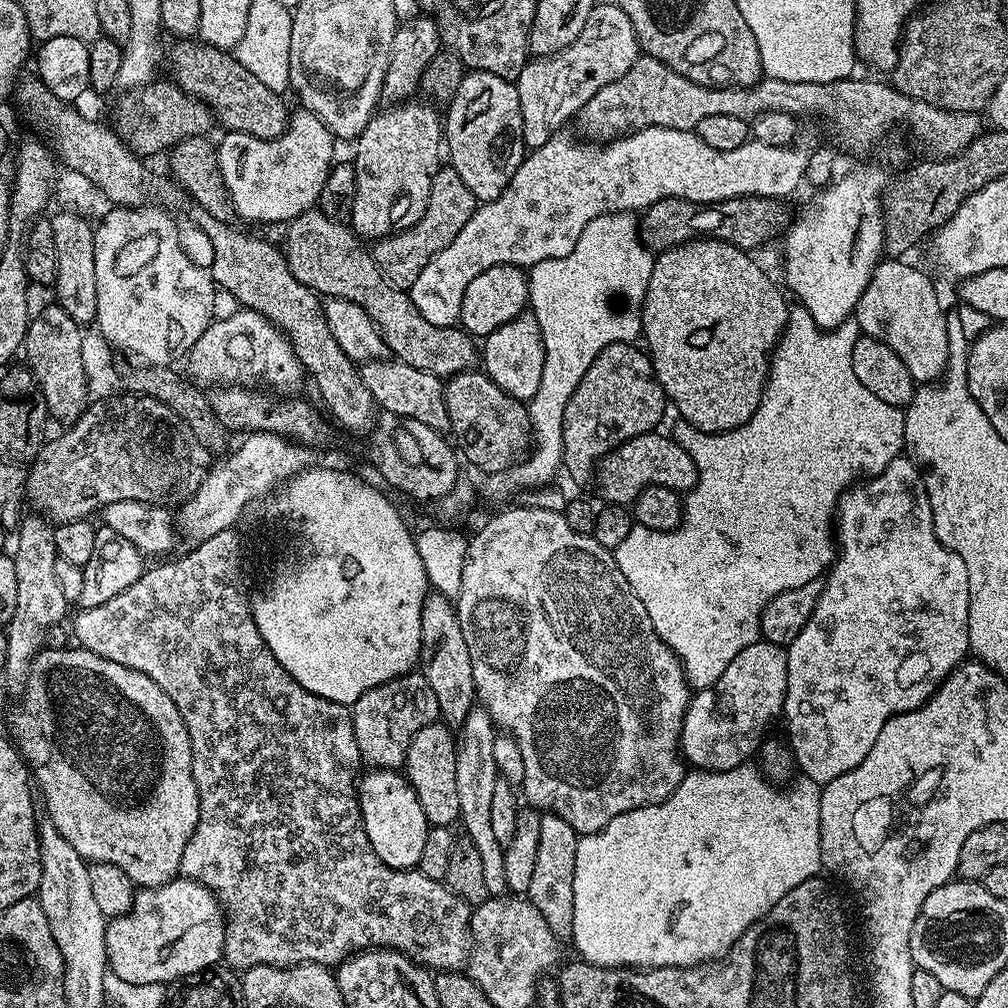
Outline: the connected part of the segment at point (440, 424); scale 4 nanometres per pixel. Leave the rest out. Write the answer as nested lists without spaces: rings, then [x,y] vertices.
[[[395,358],[369,360],[361,363],[359,369],[362,382],[366,382],[366,390],[370,390],[383,411],[393,412],[403,421],[422,422],[422,426],[430,426],[435,432],[443,433],[448,428],[445,381],[441,377],[426,374],[426,370],[414,370],[414,366],[406,366]]]

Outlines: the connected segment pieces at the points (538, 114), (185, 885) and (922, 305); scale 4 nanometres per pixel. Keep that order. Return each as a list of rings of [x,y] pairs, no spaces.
[[[614,2],[597,3],[590,18],[586,18],[586,26],[582,26],[582,34],[553,56],[532,58],[525,63],[522,74],[514,81],[518,90],[518,102],[522,106],[522,134],[524,147],[531,150],[538,146],[546,146],[555,132],[561,131],[568,119],[575,117],[602,90],[602,86],[610,86],[630,66],[634,66],[636,57],[641,55],[640,43],[636,41],[634,26],[630,26],[630,18]]]
[[[177,878],[171,880],[169,884],[163,884],[157,888],[140,888],[136,893],[132,908],[121,916],[114,916],[108,920],[108,929],[106,930],[106,954],[108,955],[108,967],[122,982],[134,982],[135,984],[162,984],[171,985],[180,979],[181,976],[189,976],[195,972],[205,972],[208,968],[217,967],[221,963],[224,954],[224,926],[226,917],[220,901],[216,898],[216,893],[212,892],[206,886],[202,886],[193,880]]]
[[[886,258],[877,264],[854,318],[863,335],[889,346],[902,359],[913,381],[925,384],[935,383],[948,366],[945,311],[933,282],[920,269],[900,258]]]

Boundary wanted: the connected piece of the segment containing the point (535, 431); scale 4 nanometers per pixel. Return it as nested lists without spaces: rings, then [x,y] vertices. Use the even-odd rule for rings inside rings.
[[[614,212],[594,218],[566,258],[543,260],[527,269],[530,315],[542,330],[546,354],[542,386],[526,404],[534,447],[512,467],[491,473],[485,479],[486,499],[504,500],[515,492],[523,494],[556,480],[556,471],[559,473],[564,463],[562,418],[566,402],[578,390],[578,382],[590,370],[590,362],[606,346],[631,344],[641,335],[640,310],[653,263],[653,253],[640,238],[637,217],[631,212]]]

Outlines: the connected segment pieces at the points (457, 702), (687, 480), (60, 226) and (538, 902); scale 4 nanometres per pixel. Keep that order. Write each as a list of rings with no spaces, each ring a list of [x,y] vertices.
[[[438,591],[429,594],[422,606],[422,642],[418,668],[426,682],[430,682],[434,698],[438,698],[443,723],[459,726],[476,700],[474,670],[470,666],[470,650],[466,650],[466,638],[462,638],[462,626],[458,622],[455,603]]]
[[[653,430],[646,434],[638,434],[626,442],[622,442],[612,452],[607,452],[594,469],[594,485],[600,496],[608,504],[631,505],[633,500],[646,486],[666,486],[681,494],[691,493],[699,478],[698,470],[682,450],[682,446],[671,435]]]
[[[79,211],[60,212],[51,217],[54,230],[55,253],[58,258],[58,278],[54,285],[55,303],[59,304],[74,322],[81,326],[91,325],[98,310],[98,282],[94,278],[94,238],[93,225],[87,224]]]
[[[553,812],[543,813],[541,833],[538,838],[538,855],[534,861],[534,875],[526,893],[527,899],[546,918],[546,926],[561,938],[572,935],[574,926],[574,854],[578,834],[570,822],[558,818]]]

